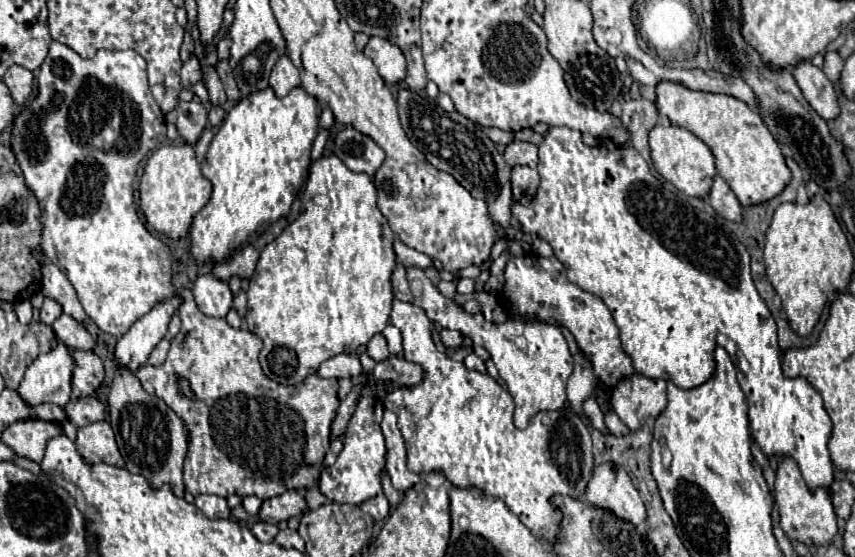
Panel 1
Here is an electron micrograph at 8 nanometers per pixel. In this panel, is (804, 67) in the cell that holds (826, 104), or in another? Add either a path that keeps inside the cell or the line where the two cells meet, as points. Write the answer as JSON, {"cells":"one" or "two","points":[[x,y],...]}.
{"cells":"one","points":[[817,102]]}

